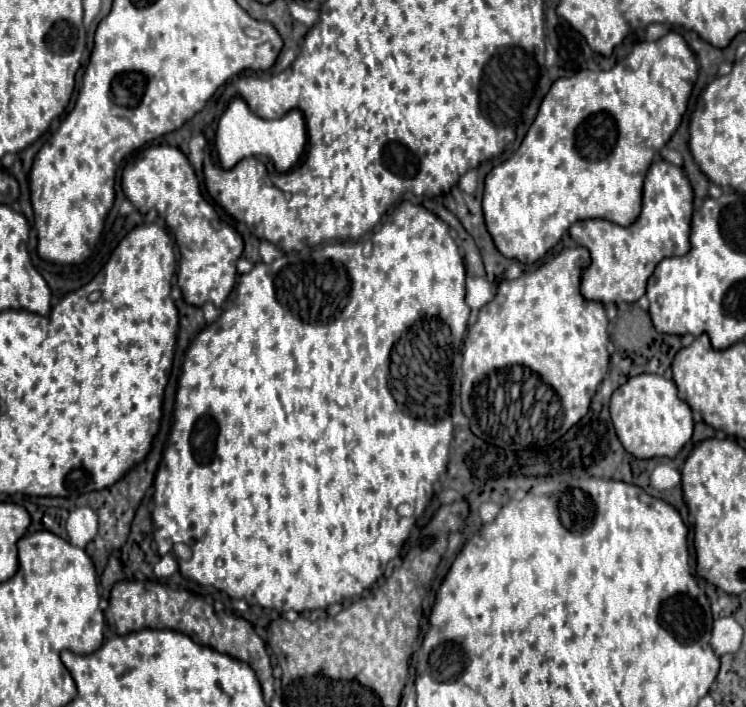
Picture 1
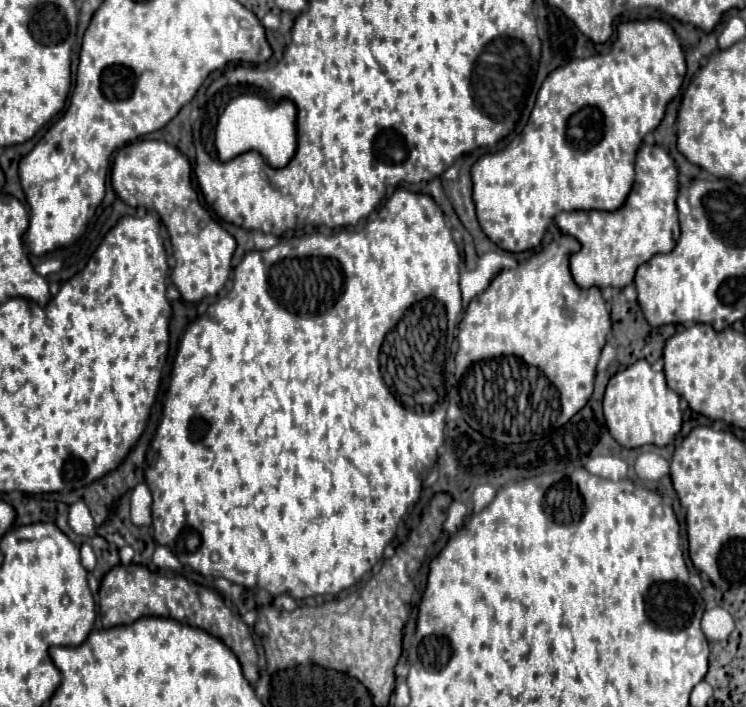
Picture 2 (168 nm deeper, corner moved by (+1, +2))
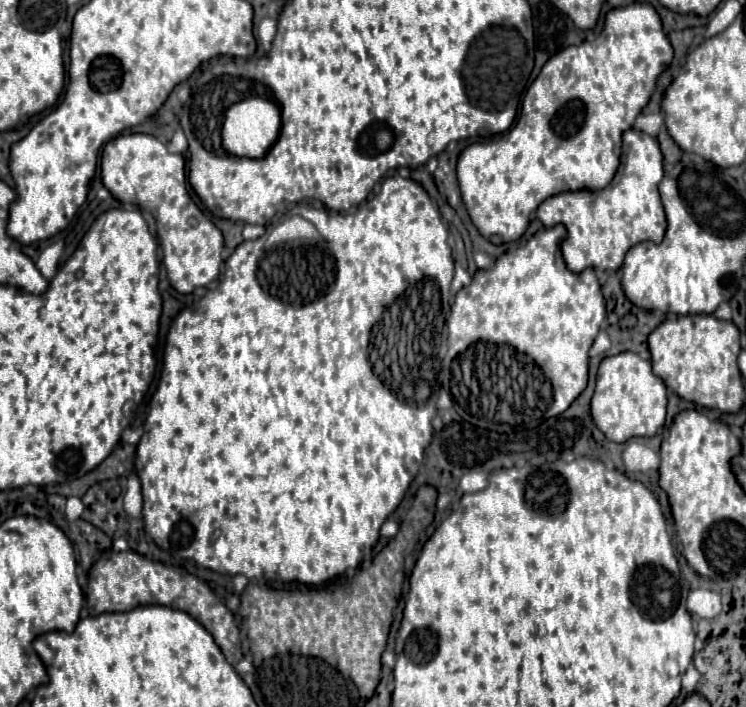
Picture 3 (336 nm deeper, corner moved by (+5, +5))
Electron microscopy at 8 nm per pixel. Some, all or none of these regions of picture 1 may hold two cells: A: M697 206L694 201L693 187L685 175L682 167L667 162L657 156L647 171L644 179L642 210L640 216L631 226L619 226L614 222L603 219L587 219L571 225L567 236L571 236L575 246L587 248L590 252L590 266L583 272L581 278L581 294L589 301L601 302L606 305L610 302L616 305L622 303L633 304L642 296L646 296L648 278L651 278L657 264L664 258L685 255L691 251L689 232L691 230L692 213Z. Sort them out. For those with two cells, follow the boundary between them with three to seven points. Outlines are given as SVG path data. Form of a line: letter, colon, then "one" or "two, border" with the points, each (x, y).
A: one

